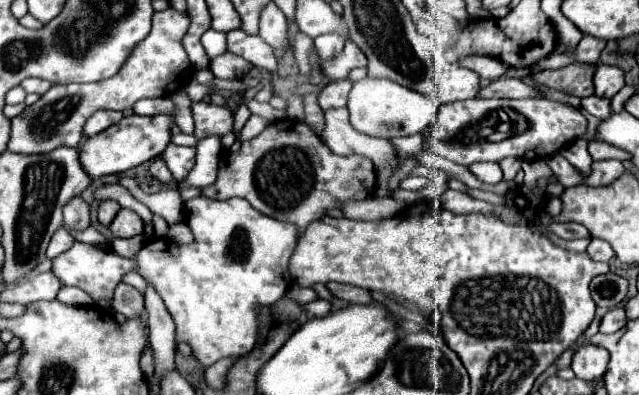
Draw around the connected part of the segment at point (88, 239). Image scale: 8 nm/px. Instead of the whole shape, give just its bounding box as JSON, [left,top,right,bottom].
[71,227,109,245]

